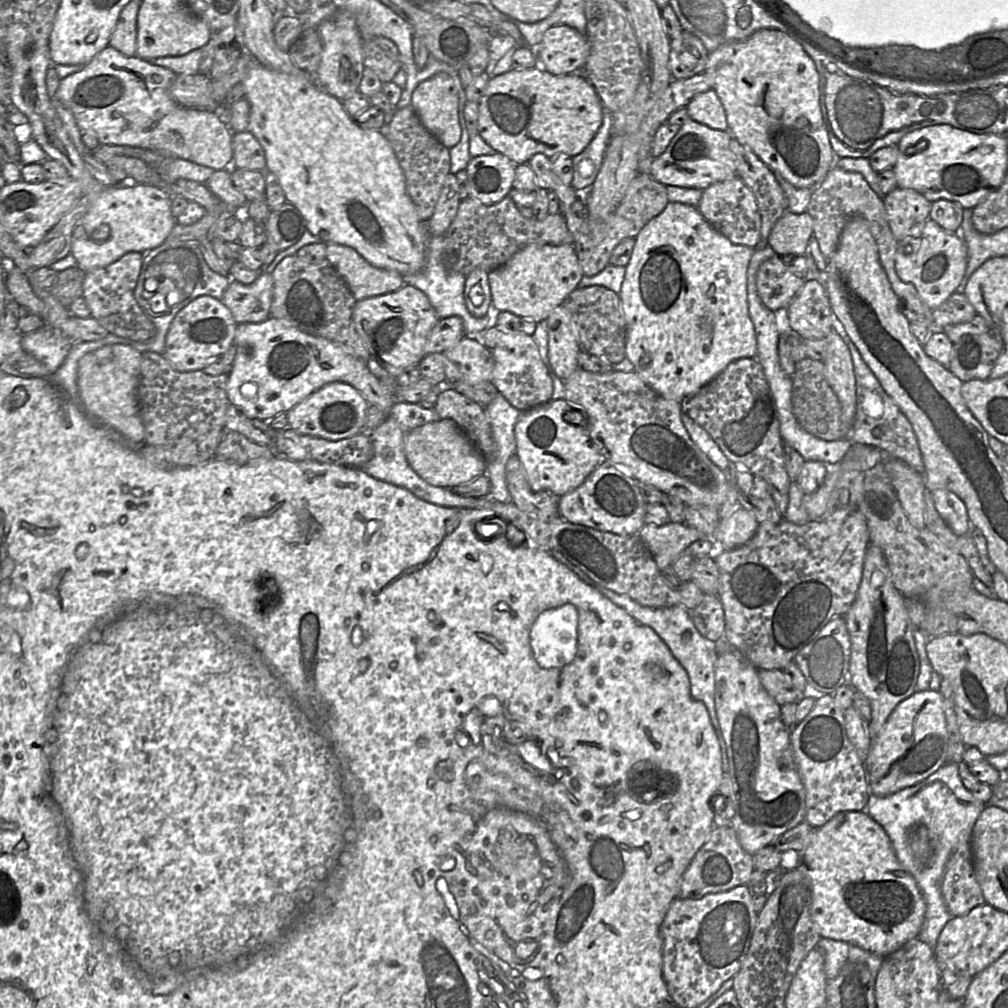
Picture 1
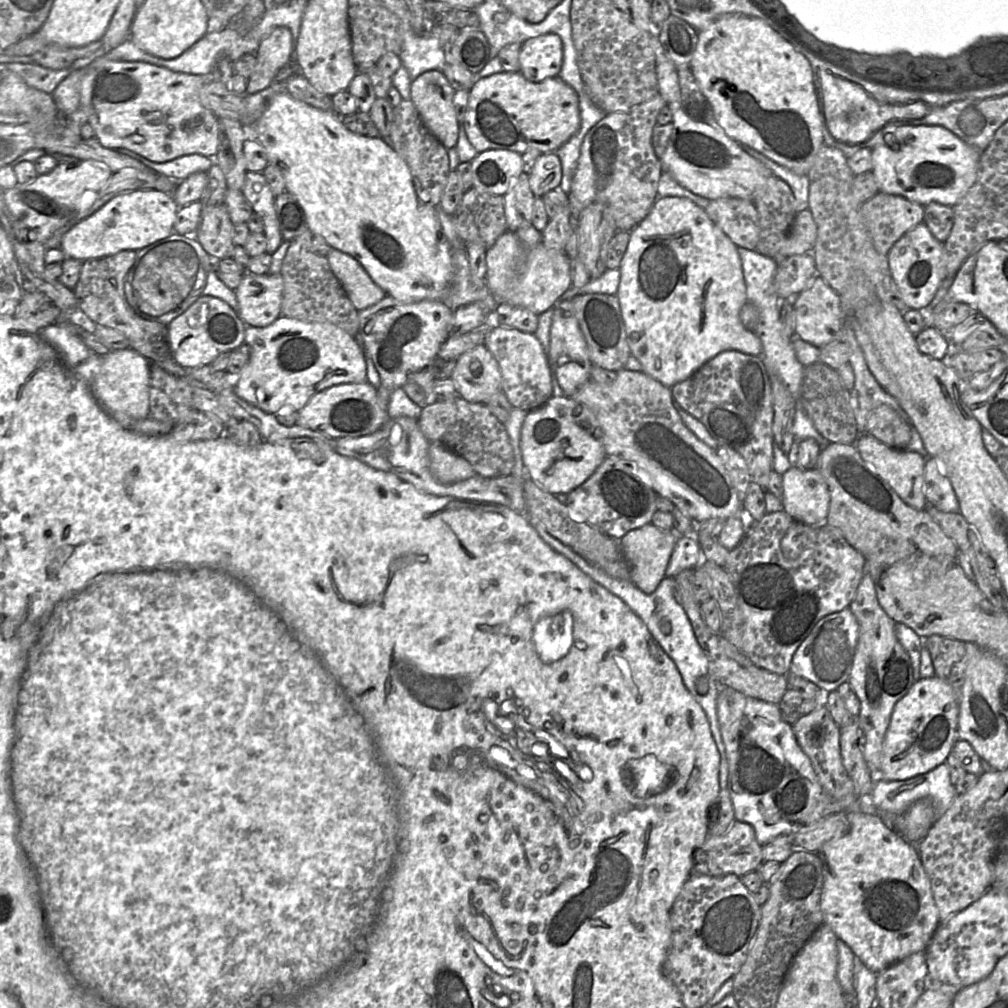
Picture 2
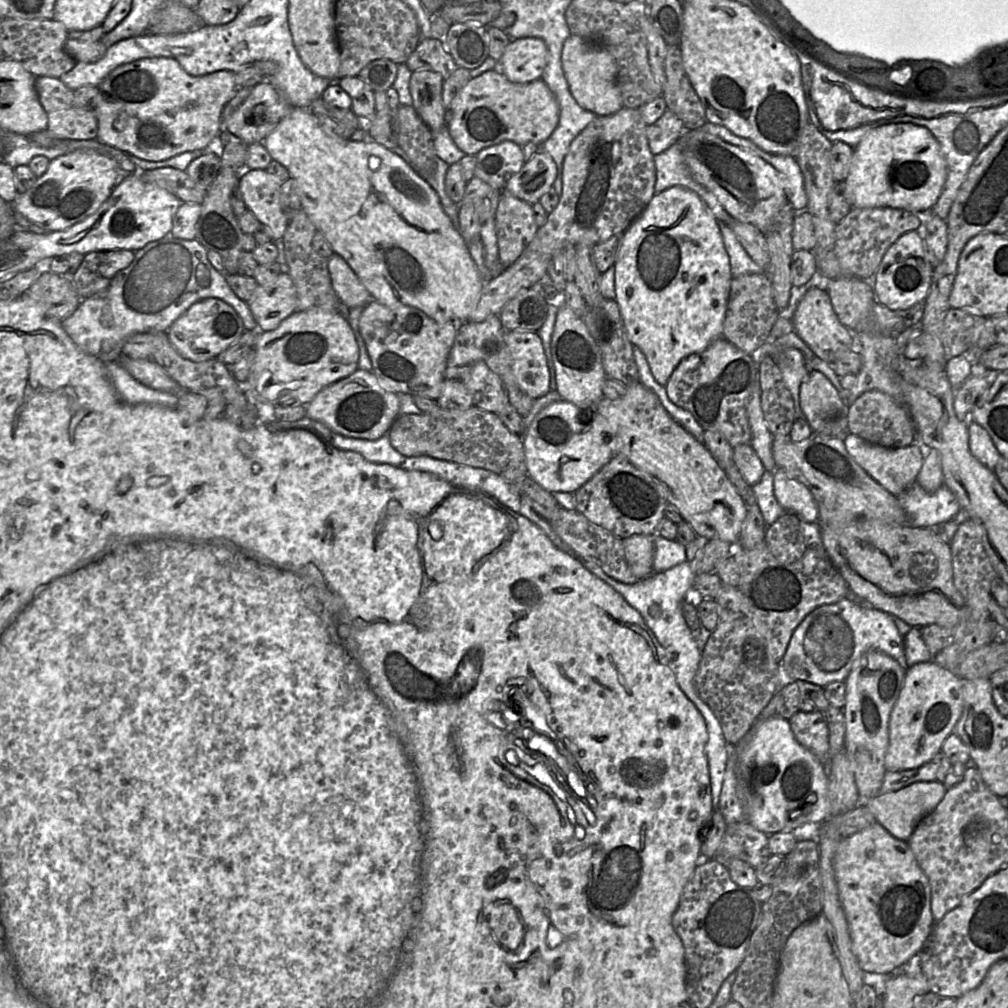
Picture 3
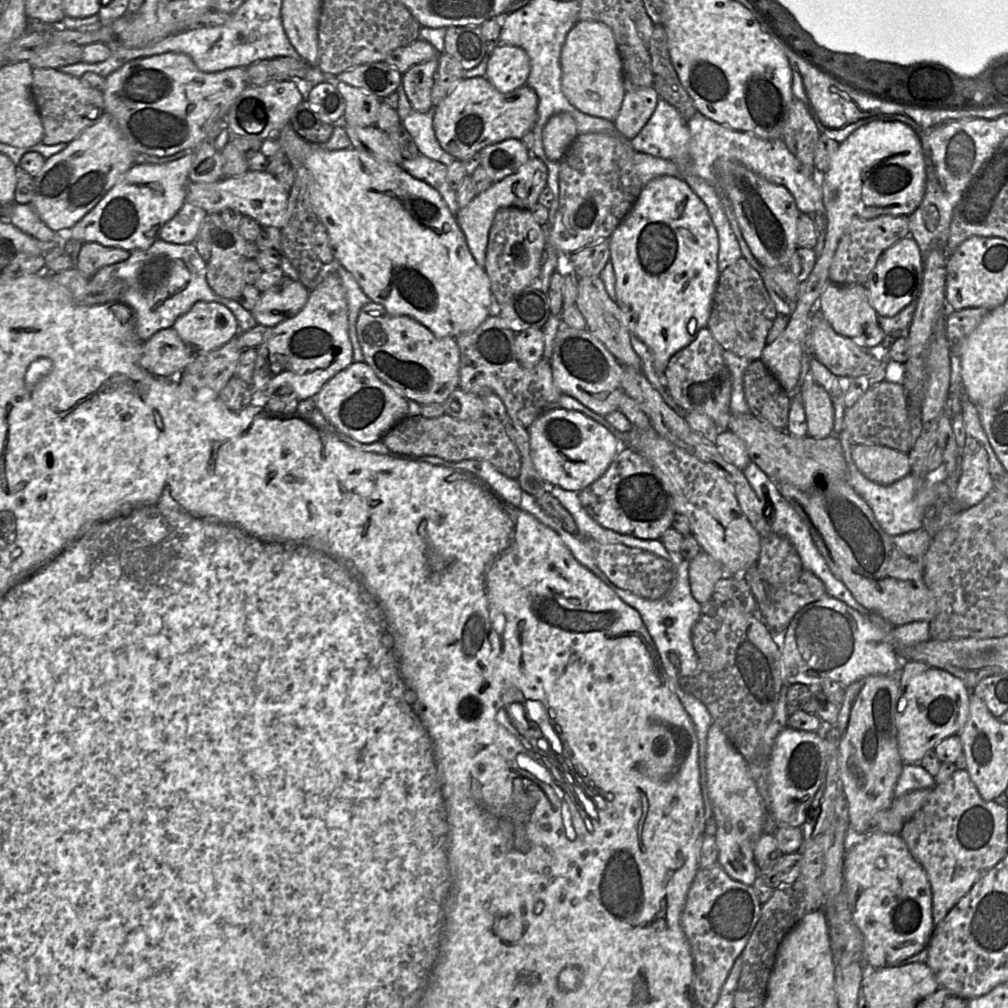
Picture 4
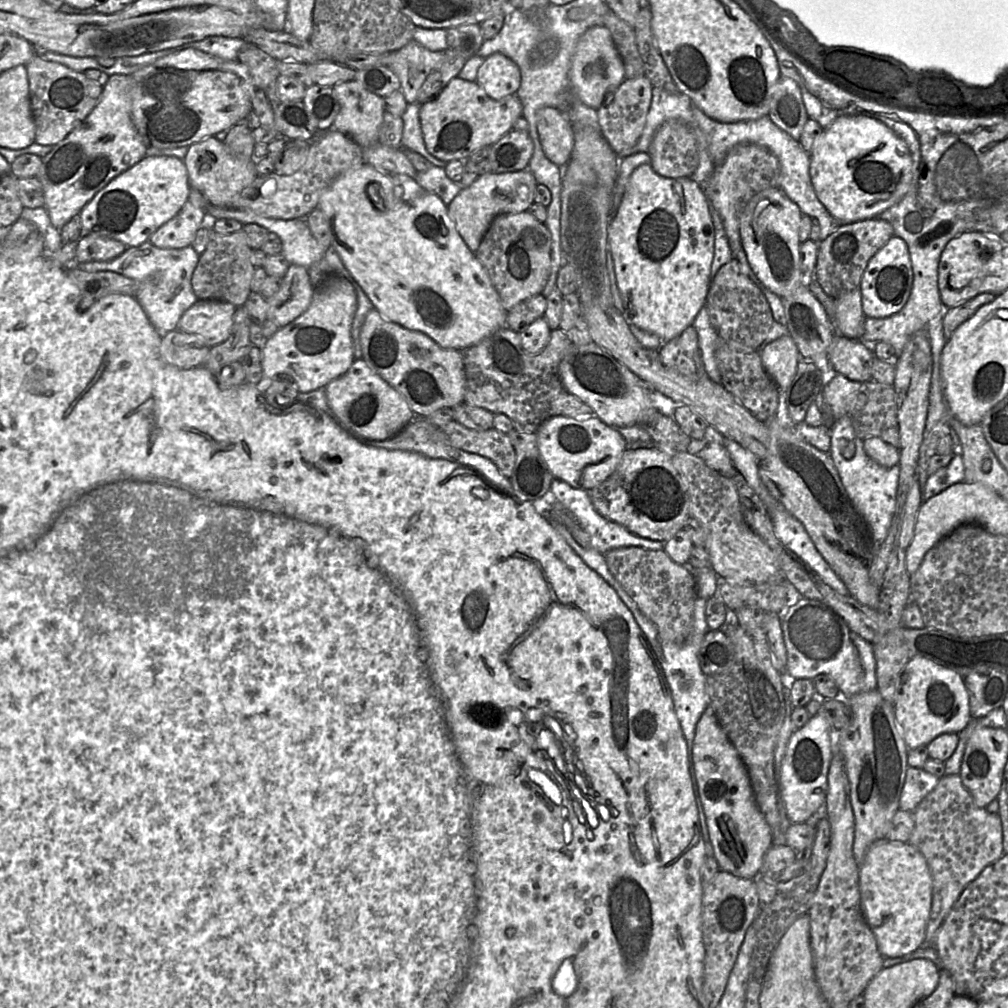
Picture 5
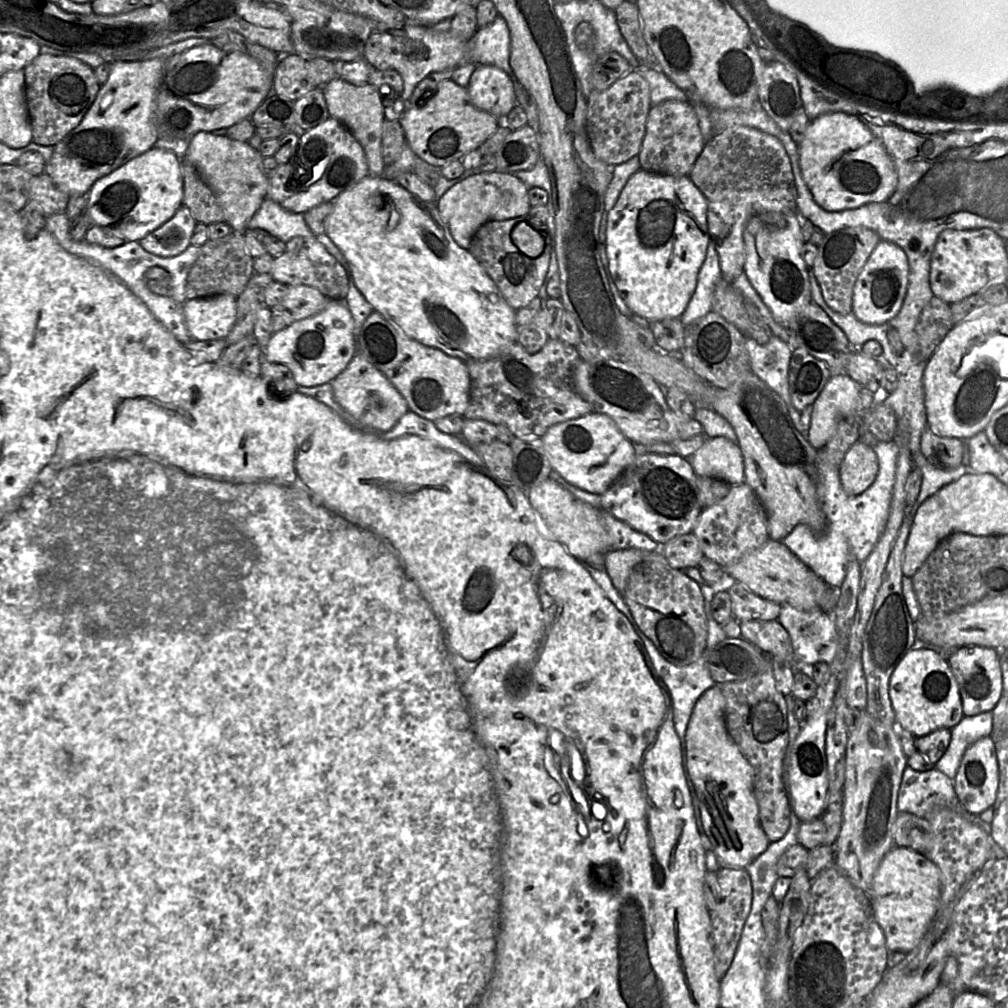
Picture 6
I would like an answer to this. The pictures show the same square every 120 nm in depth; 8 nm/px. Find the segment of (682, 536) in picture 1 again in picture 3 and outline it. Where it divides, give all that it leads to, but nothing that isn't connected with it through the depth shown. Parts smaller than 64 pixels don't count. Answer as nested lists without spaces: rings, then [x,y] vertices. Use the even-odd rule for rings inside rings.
[[[632,535],[623,539],[623,544],[626,561],[634,575],[645,579],[654,573],[654,535]]]

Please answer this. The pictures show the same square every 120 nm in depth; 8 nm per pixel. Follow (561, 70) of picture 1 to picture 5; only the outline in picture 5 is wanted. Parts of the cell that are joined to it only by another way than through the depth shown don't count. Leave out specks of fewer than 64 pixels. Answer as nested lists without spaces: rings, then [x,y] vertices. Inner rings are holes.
[[[502,53],[485,58],[479,67],[476,82],[495,100],[516,94],[521,84],[519,66]]]

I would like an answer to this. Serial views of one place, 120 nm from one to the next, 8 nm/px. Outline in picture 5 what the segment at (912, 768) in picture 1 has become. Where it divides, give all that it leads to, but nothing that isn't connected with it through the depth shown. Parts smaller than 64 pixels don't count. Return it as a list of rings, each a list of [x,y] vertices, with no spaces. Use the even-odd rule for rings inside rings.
[[[911,657],[895,692],[894,715],[908,749],[927,746],[943,733],[959,733],[971,721],[964,677],[923,657]]]

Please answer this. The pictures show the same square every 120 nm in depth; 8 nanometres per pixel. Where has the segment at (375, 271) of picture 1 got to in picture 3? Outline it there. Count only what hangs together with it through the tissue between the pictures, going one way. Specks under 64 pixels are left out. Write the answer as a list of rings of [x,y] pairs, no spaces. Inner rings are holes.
[[[333,253],[328,258],[328,270],[337,297],[348,309],[365,307],[372,300],[370,292],[339,254]]]

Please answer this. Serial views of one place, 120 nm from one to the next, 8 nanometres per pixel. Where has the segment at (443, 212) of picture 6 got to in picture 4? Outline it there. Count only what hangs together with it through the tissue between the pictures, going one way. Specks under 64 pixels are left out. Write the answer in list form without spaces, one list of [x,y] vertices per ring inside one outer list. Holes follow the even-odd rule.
[[[531,156],[516,173],[495,182],[486,191],[477,194],[464,208],[459,209],[455,218],[465,234],[467,245],[476,262],[484,268],[491,225],[497,211],[503,207],[517,207],[530,210],[538,203],[539,195],[547,186],[548,168],[542,160]]]

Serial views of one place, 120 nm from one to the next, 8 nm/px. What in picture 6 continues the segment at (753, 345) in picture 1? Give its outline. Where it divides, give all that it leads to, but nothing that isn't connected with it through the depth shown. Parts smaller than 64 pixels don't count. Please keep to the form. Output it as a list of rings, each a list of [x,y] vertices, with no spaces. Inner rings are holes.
[[[638,170],[628,179],[607,216],[606,248],[611,275],[630,310],[649,321],[679,318],[683,314],[694,294],[709,241],[707,201],[691,179],[684,175]]]

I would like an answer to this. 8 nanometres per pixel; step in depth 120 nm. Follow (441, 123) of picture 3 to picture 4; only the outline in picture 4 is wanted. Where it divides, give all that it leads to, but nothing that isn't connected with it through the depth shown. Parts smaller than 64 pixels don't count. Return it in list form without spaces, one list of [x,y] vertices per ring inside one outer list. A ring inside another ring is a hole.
[[[438,59],[422,62],[402,75],[402,86],[415,111],[426,113],[433,106],[431,92],[438,64]]]

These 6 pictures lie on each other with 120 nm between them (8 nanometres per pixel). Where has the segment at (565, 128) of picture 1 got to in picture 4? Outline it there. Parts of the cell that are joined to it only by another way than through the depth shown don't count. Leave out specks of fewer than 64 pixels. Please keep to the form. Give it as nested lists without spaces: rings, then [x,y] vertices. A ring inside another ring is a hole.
[[[485,76],[463,78],[451,93],[435,107],[433,128],[439,144],[447,153],[458,160],[466,160],[488,145],[510,138],[521,139],[526,133],[532,131],[538,118],[538,102],[537,93],[527,85],[508,93],[502,93]]]

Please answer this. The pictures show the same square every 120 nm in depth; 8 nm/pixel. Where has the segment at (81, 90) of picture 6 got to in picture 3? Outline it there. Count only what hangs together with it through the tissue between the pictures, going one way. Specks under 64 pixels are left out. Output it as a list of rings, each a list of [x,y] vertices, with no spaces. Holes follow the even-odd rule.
[[[35,78],[39,101],[47,113],[47,131],[61,140],[93,140],[97,138],[98,120],[93,109],[74,104],[74,91],[60,78]]]

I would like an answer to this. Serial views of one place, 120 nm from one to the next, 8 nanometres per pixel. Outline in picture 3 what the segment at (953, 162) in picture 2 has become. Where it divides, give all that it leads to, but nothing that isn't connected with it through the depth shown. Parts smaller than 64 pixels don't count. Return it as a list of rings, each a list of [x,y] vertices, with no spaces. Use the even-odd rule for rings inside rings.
[[[912,123],[880,125],[868,131],[853,148],[848,175],[843,181],[847,198],[853,208],[881,208],[909,210],[914,213],[929,213],[937,202],[946,181],[947,166],[940,146],[931,132]]]

